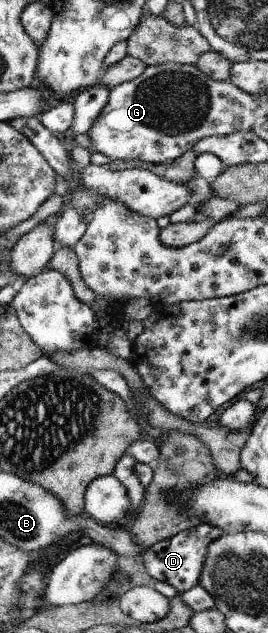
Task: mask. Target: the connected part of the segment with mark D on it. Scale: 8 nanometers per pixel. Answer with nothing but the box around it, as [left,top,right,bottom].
[141,524,224,593]

